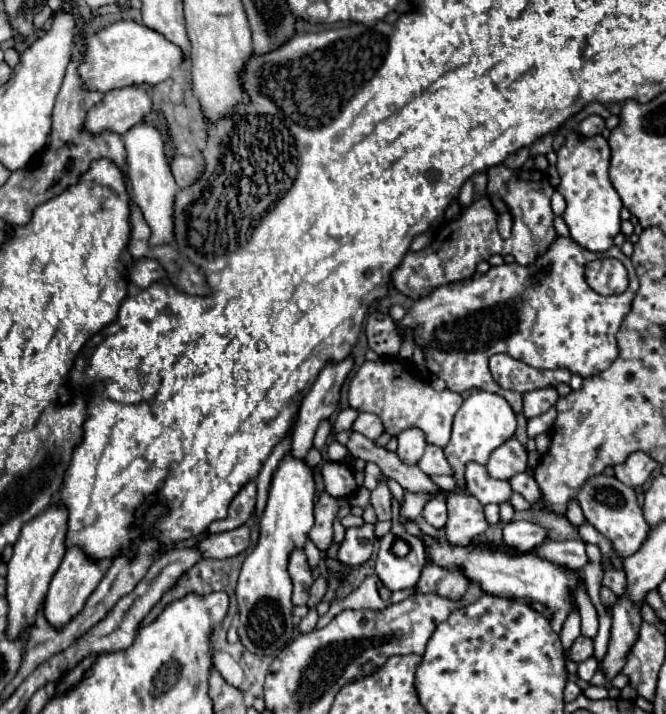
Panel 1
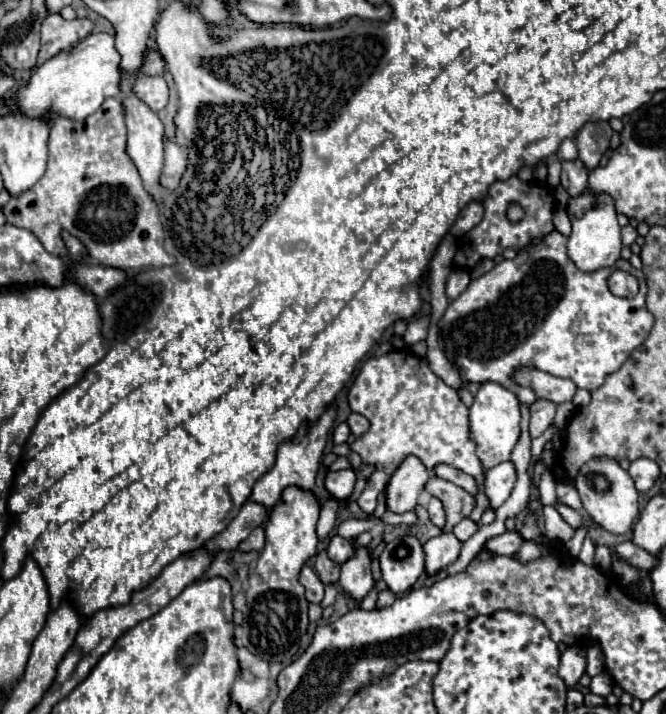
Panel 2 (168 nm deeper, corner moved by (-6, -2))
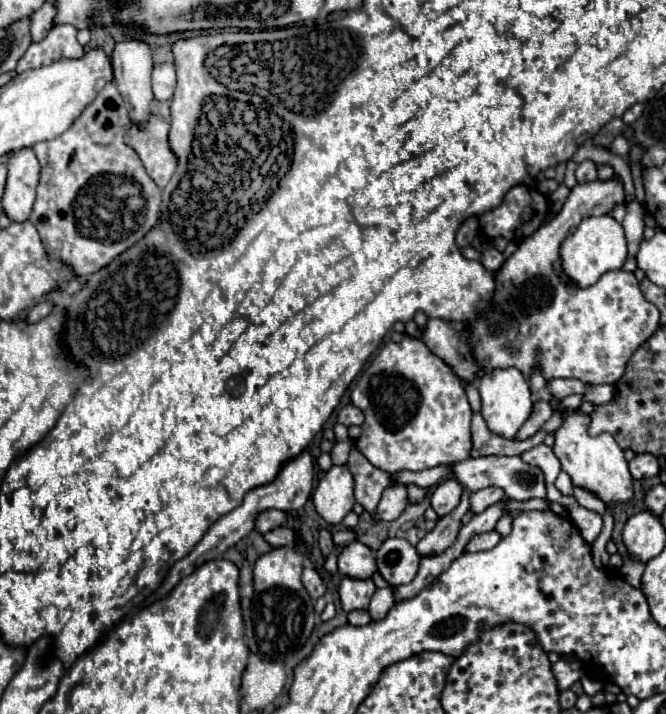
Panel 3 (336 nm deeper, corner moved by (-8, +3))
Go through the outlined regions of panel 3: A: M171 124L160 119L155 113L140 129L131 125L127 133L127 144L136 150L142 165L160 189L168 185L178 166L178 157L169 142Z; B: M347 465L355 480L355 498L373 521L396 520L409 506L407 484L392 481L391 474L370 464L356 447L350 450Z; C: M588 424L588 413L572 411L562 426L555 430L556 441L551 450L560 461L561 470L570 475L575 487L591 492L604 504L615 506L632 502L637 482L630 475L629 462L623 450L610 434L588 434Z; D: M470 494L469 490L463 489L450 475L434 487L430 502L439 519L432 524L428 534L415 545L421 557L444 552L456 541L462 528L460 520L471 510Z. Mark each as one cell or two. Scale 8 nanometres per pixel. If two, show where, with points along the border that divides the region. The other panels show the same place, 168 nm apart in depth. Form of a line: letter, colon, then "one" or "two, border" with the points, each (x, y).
A: one
B: two, border (394, 482), (388, 485), (381, 493), (375, 508), (377, 520)
C: one
D: two, border (463, 489), (459, 496), (458, 505), (439, 518)

